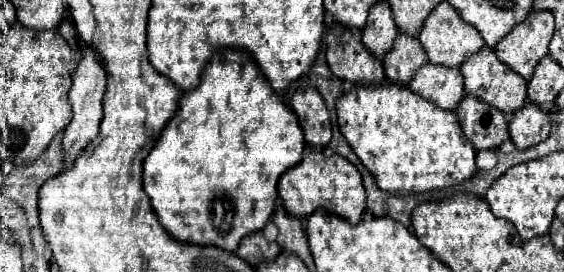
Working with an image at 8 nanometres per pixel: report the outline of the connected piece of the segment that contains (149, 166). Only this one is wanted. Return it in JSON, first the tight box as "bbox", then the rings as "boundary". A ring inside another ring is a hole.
{"bbox":[143,49,305,251],"boundary":[[[217,49],[201,73],[195,89],[179,99],[175,115],[153,143],[143,163],[143,189],[161,225],[179,241],[213,245],[235,251],[245,235],[261,231],[277,203],[277,181],[283,171],[303,157],[305,139],[293,109],[271,89],[251,53],[243,49]]]}

